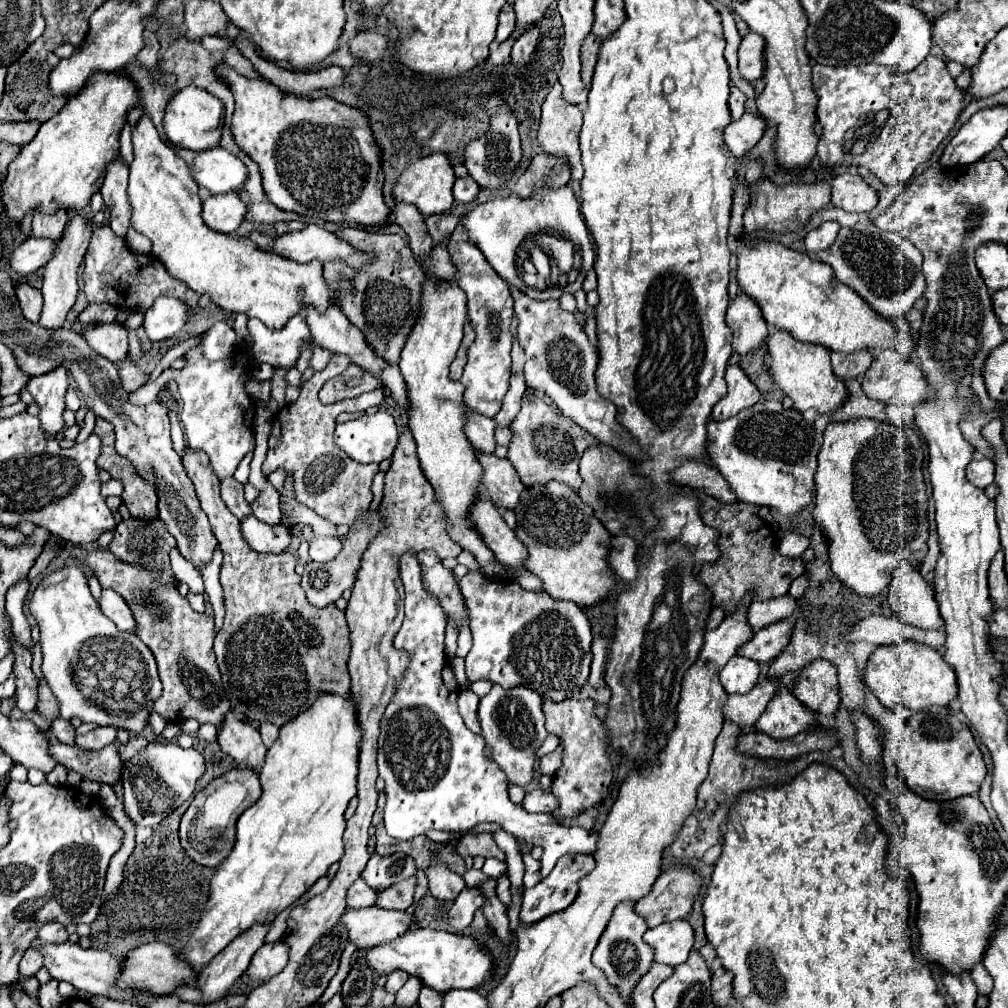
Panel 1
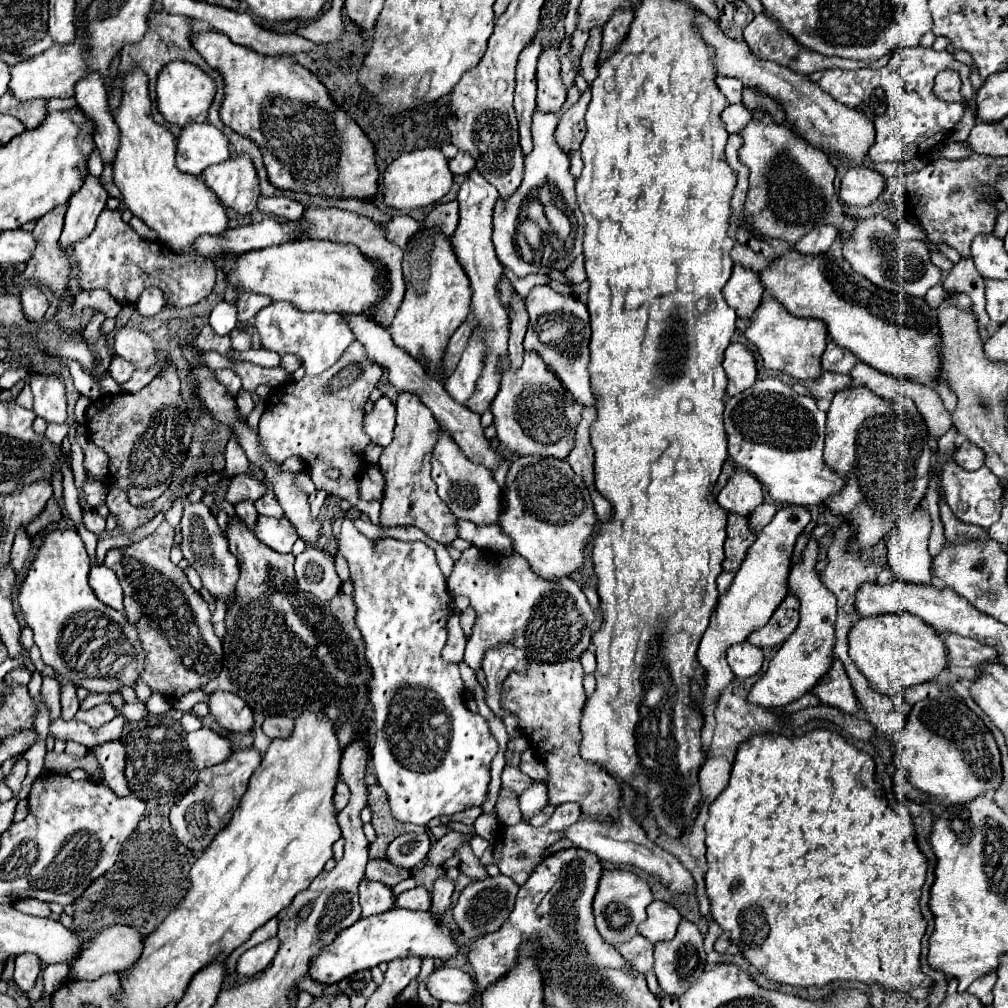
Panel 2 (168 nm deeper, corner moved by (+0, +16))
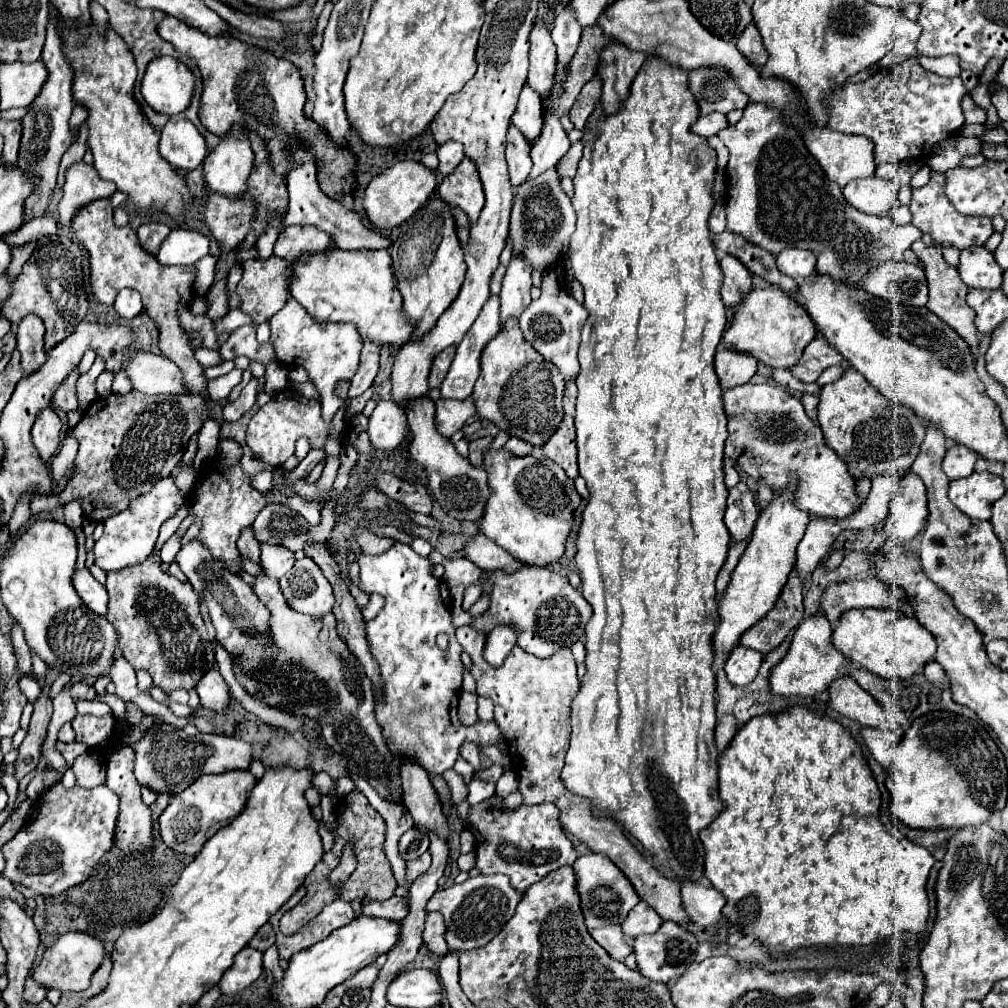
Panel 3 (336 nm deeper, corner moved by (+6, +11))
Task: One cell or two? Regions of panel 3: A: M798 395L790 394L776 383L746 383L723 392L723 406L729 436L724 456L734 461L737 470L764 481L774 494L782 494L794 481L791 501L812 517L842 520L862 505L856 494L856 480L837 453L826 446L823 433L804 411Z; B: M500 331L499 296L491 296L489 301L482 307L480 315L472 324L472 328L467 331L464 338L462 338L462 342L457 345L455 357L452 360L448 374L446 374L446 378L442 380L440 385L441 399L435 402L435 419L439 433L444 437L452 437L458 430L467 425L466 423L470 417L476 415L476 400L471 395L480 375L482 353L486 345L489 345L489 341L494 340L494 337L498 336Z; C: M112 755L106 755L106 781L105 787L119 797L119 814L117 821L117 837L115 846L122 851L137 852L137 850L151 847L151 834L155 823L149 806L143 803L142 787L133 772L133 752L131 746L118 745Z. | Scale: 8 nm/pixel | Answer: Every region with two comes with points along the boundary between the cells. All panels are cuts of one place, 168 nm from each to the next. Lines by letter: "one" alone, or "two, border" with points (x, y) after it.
A: one
B: two, border (470, 396), (460, 399), (441, 398)
C: one

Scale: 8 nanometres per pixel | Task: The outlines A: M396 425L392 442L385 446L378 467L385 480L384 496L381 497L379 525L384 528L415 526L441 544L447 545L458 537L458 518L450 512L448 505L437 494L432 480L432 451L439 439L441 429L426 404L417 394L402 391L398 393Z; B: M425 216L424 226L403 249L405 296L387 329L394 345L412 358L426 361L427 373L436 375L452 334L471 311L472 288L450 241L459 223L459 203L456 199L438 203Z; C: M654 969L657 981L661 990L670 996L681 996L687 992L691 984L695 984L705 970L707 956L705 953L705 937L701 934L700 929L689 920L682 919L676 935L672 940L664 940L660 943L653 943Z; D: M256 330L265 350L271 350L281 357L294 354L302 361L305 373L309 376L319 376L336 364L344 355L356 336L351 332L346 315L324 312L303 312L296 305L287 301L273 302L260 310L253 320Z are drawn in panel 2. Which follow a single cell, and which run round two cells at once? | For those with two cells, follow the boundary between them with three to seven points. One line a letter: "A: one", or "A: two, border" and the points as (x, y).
A: one
B: two, border (424, 226), (434, 227), (438, 225), (449, 237)
C: one
D: one

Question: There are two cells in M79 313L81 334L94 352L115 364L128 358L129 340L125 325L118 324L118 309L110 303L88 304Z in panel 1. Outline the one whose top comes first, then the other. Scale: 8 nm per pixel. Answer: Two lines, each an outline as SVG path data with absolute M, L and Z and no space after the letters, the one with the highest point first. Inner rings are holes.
M102 302L101 304L88 304L87 306L79 313L77 318L82 326L116 321L116 314L118 314L119 308L116 308L113 304Z
M117 321L82 326L81 334L94 352L115 364L128 358L129 340L125 325Z

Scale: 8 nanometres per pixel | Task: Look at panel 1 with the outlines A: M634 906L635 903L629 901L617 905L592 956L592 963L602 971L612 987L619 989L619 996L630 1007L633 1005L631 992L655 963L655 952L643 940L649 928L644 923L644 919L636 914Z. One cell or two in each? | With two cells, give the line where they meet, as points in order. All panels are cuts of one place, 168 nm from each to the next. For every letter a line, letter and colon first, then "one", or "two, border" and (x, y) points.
A: one

